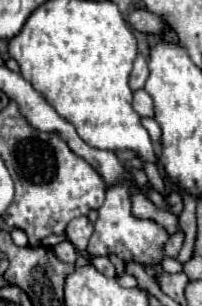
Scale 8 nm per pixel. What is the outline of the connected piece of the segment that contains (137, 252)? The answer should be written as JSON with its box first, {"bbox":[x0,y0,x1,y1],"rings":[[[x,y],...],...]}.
{"bbox":[88,183,170,265],"rings":[[[120,183],[106,191],[106,201],[98,209],[98,221],[94,227],[94,233],[88,243],[88,255],[118,255],[124,261],[136,261],[142,265],[158,265],[164,259],[164,245],[170,239],[170,235],[156,225],[154,221],[142,221],[136,219],[130,213],[130,185]]]}

